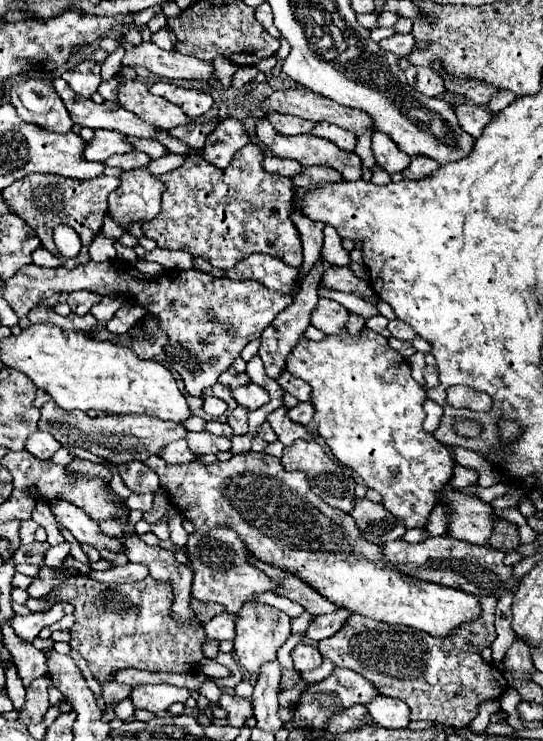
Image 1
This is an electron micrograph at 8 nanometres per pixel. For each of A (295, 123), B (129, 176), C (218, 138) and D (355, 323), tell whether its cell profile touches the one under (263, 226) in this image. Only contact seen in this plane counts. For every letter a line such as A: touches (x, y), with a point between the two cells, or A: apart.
A: apart
B: touches (160, 203)
C: touches (216, 166)
D: apart

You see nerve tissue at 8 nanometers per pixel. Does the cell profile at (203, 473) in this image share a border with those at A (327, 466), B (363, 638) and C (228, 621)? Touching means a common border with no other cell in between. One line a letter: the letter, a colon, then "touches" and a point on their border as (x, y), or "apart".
A: touches (310, 487)
B: touches (417, 628)
C: apart

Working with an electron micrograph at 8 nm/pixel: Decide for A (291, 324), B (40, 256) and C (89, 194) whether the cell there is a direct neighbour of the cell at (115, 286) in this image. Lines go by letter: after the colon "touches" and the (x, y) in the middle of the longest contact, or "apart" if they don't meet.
A: touches (278, 314)
B: touches (47, 267)
C: touches (76, 266)

